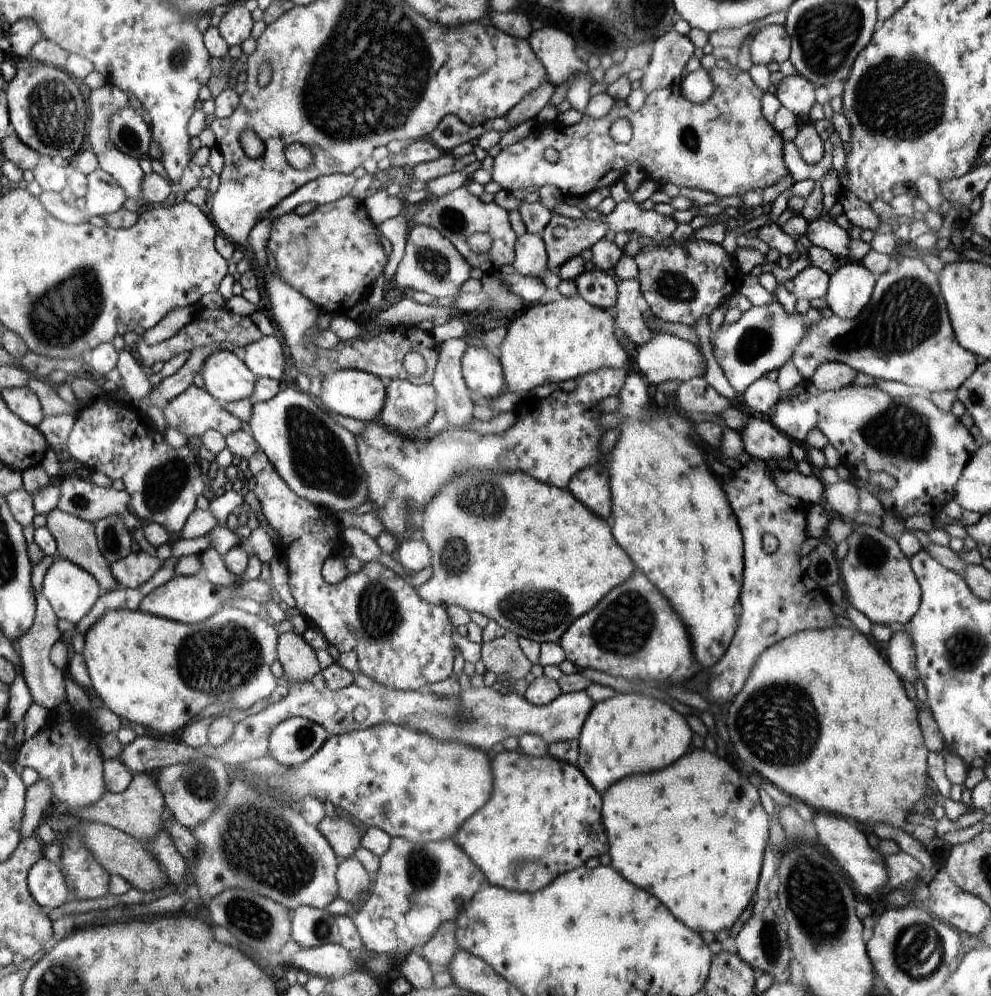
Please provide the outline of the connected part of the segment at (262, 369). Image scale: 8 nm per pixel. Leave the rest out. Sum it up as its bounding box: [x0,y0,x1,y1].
[241,335,284,381]

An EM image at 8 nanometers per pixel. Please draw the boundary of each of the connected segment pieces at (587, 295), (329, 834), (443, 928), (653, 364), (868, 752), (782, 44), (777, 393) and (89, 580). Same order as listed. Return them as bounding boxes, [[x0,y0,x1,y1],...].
[[575,269,617,311],[316,816,361,859],[413,921,459,970],[636,333,706,387],[726,625,930,831],[750,25,792,65],[742,376,782,419],[42,559,103,626]]

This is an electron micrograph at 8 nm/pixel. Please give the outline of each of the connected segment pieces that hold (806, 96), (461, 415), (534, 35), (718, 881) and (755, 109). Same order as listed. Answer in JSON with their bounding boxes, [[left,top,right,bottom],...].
[[775,74,817,116],[432,339,475,428],[526,26,589,87],[601,750,770,935],[491,65,789,198]]

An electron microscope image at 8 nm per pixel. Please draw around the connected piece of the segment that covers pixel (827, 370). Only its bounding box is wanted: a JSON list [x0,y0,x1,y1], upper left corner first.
[810,363,858,391]

